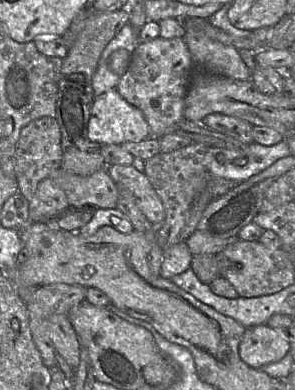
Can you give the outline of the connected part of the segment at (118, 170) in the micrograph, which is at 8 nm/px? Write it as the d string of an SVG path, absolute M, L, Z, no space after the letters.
M107 165L106 169L119 187L131 191L136 199L136 204L147 219L155 226L163 223L166 212L163 202L152 186L144 171L138 170L133 165Z

